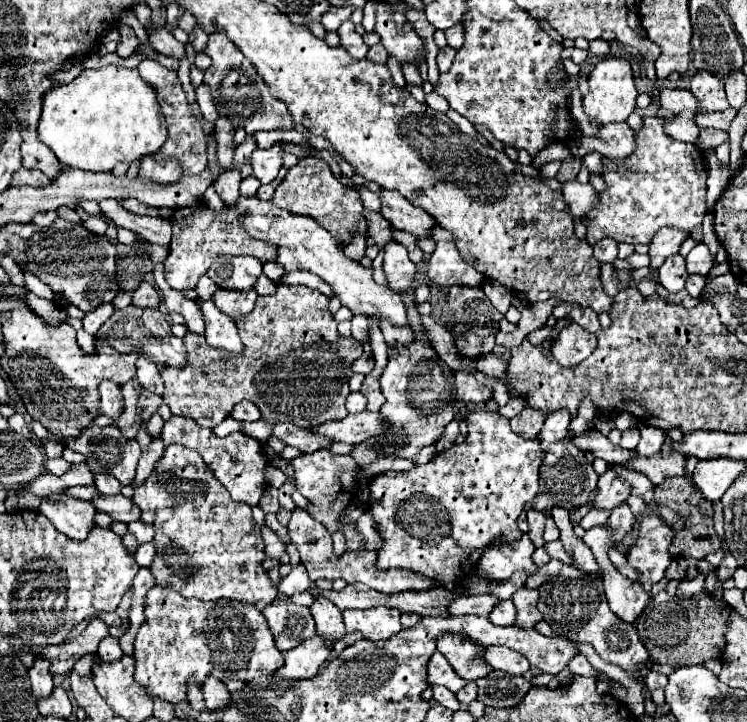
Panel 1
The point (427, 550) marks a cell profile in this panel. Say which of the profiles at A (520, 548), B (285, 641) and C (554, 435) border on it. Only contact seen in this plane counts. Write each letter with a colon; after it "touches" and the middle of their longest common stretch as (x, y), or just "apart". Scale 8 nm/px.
A: touches (495, 542)
B: apart
C: touches (540, 445)

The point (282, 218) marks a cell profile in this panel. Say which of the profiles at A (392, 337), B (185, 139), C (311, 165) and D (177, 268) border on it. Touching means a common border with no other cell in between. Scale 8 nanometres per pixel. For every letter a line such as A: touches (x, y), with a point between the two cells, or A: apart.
A: touches (393, 324)
B: apart
C: touches (310, 218)
D: touches (251, 236)

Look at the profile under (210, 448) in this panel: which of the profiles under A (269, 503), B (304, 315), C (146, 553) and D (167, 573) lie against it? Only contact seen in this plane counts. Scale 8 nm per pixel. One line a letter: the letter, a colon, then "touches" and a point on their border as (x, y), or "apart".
A: touches (262, 494)
B: touches (194, 421)
C: apart
D: touches (227, 490)

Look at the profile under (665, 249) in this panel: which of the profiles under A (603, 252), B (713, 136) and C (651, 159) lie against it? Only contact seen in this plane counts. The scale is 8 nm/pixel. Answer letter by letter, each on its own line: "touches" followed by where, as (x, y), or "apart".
A: apart
B: apart
C: touches (667, 227)

